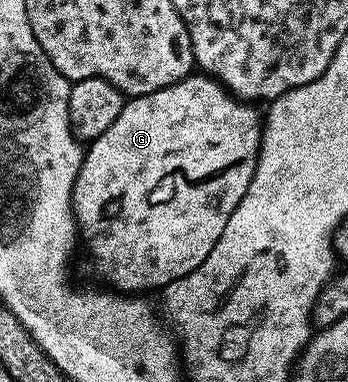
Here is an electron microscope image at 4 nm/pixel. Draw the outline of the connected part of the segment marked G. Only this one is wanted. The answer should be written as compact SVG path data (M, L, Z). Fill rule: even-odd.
M199 71L194 76L181 79L161 91L130 98L124 104L121 115L117 115L117 120L109 127L109 131L105 131L105 135L86 146L83 163L71 192L71 209L75 213L75 223L79 227L82 240L87 240L88 247L95 249L91 253L91 261L95 264L96 271L108 281L106 284L112 290L124 295L143 295L146 294L146 289L162 291L169 283L197 271L197 267L201 267L201 263L209 259L209 251L213 251L217 239L221 239L221 231L225 231L229 215L233 215L233 211L237 211L237 203L245 199L245 191L249 191L249 183L253 183L253 171L257 171L264 118L255 109L258 108L254 104L239 100L232 93L228 93L220 81Z

